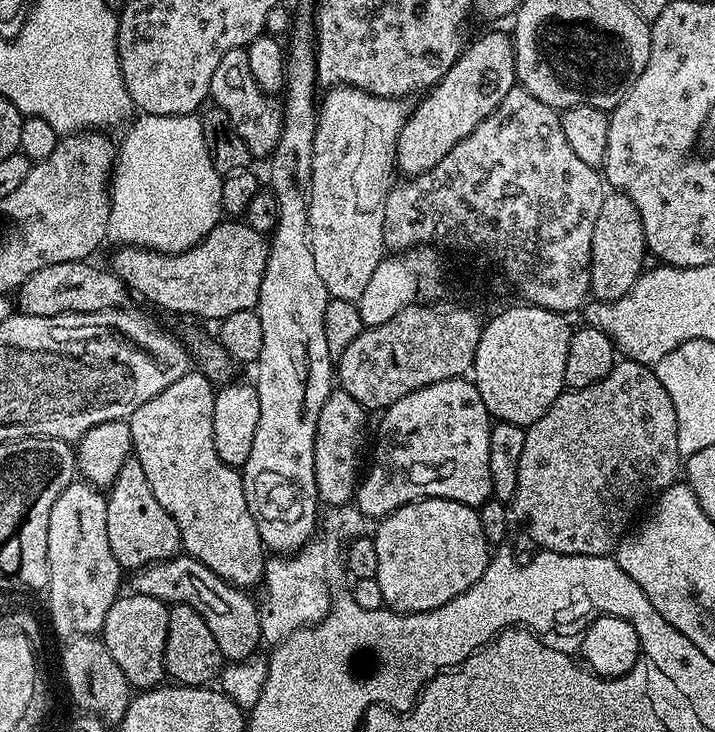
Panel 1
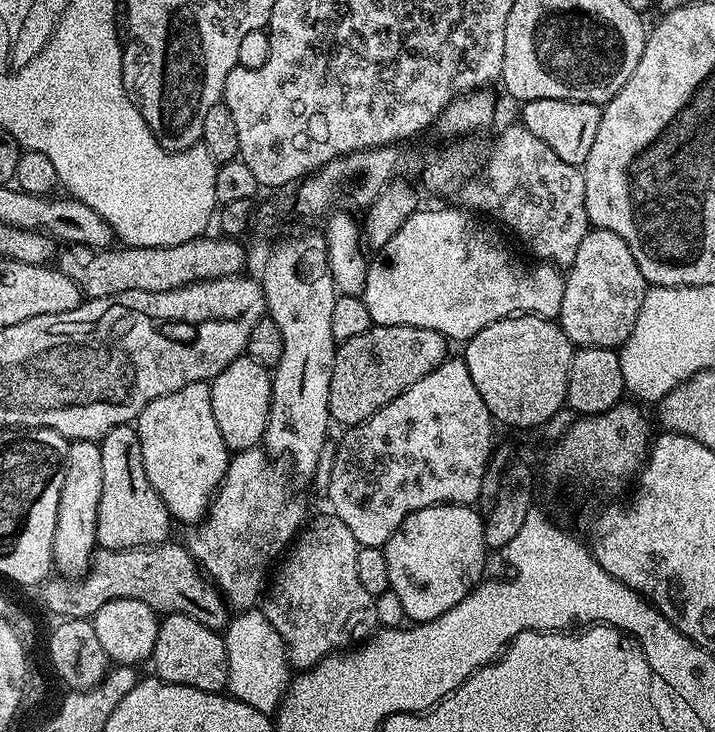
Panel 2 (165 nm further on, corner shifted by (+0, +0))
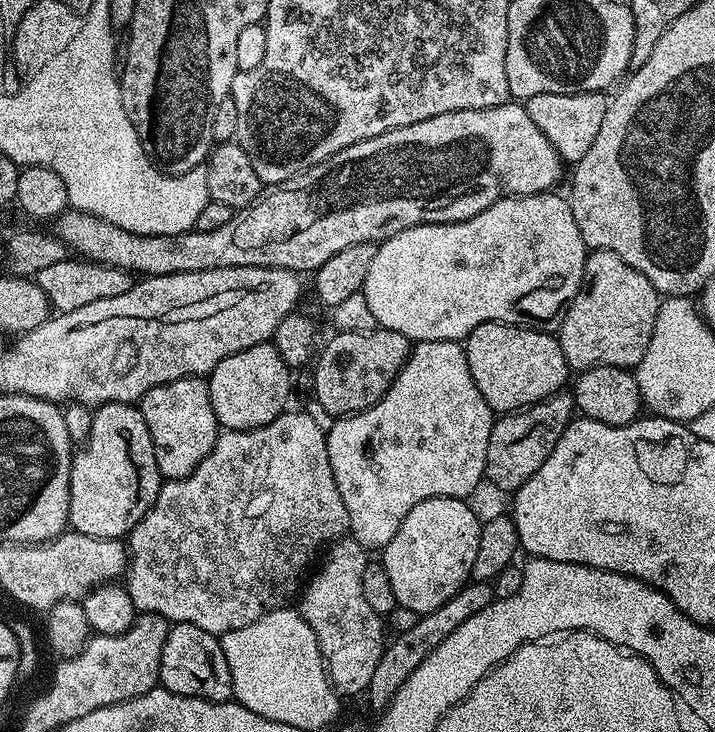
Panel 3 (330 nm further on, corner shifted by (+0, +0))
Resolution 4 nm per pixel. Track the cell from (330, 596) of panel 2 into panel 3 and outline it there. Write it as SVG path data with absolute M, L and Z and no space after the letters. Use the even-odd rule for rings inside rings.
M351 538L337 539L331 548L332 553L329 554L328 561L317 570L316 577L309 584L307 581L303 585L298 596L298 601L300 600L298 611L301 618L309 624L310 629L314 632L333 691L344 697L367 693L370 678L374 675L375 668L378 667L378 658L382 658L384 653L386 624L382 617L367 604L366 598L362 594L362 573L365 572L366 566L370 562L369 553L357 540Z

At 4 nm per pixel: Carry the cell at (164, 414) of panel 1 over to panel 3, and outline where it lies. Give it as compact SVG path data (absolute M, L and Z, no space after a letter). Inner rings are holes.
M187 376L154 386L154 390L139 400L138 407L142 418L146 418L146 426L154 442L154 458L161 477L169 480L186 478L216 445L218 425L205 377Z

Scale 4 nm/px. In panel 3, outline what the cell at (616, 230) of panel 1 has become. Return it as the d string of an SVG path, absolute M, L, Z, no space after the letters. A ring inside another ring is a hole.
M610 250L589 251L584 261L584 283L558 325L558 339L569 369L577 373L598 366L635 369L650 346L661 299L650 278L634 270L630 262L622 262Z

